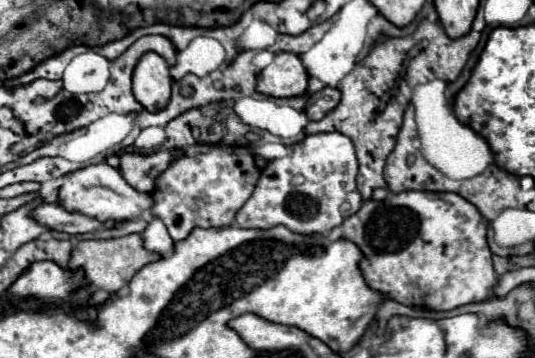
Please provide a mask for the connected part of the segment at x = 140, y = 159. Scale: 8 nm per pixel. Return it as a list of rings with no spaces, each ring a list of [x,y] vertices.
[[[159,149],[151,155],[123,153],[119,157],[119,171],[133,189],[151,193],[153,177],[157,177],[157,173],[163,173],[169,167],[169,161],[173,161],[175,157],[177,153],[169,149]]]

